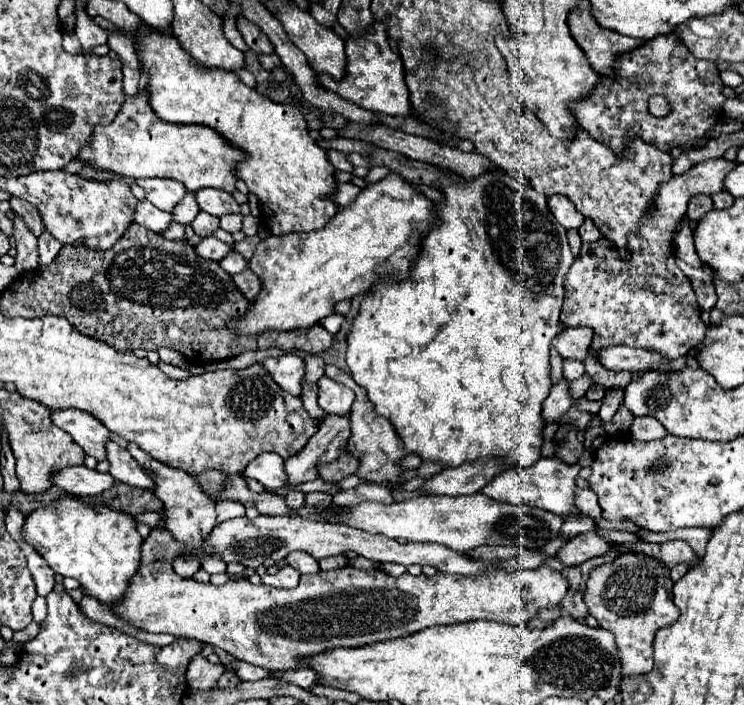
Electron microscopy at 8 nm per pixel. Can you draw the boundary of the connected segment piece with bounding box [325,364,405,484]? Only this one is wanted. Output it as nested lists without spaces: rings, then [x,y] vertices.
[[[327,364],[325,366],[325,376],[335,380],[335,382],[339,382],[339,384],[349,386],[355,392],[355,402],[353,402],[353,408],[351,408],[351,414],[349,414],[349,420],[351,420],[351,438],[349,438],[351,446],[349,448],[353,448],[359,454],[359,458],[361,458],[361,468],[357,470],[357,476],[365,478],[367,482],[377,482],[377,484],[395,482],[399,478],[399,474],[401,474],[401,470],[397,466],[397,460],[405,456],[405,450],[403,450],[403,442],[399,442],[399,436],[395,434],[391,422],[387,422],[387,418],[375,414],[373,404],[367,398],[367,390],[361,388],[351,378],[351,374],[343,372],[337,366]]]

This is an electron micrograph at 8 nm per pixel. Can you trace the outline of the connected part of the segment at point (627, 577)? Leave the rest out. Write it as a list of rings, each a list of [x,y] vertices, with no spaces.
[[[621,554],[615,562],[599,566],[599,570],[591,574],[585,604],[589,614],[599,620],[599,626],[615,634],[625,676],[651,672],[655,632],[671,626],[679,618],[679,608],[673,602],[671,590],[673,580],[669,578],[669,568],[645,554]]]

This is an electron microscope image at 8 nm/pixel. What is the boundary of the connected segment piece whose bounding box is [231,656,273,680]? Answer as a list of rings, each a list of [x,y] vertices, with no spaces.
[[[231,656],[231,660],[233,660],[233,668],[235,668],[235,672],[237,672],[237,676],[241,680],[261,680],[261,678],[267,678],[267,676],[273,674],[271,670],[267,672],[265,668],[255,668],[255,666],[251,666],[251,664],[243,662],[243,660],[237,660],[233,656]]]

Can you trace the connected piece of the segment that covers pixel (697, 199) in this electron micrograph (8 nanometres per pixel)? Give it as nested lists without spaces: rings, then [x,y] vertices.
[[[697,194],[689,200],[689,208],[687,208],[687,218],[693,222],[699,222],[709,210],[713,208],[713,200],[711,196],[705,194]]]

